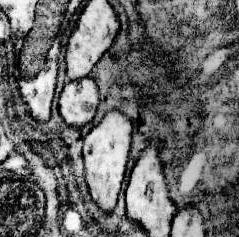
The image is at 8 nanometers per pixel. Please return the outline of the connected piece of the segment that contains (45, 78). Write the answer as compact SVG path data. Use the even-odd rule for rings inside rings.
M59 40L51 46L47 54L47 68L37 74L33 80L19 80L19 94L27 106L27 114L39 122L47 122L51 116L51 100L55 92L57 78L57 56L59 56Z

